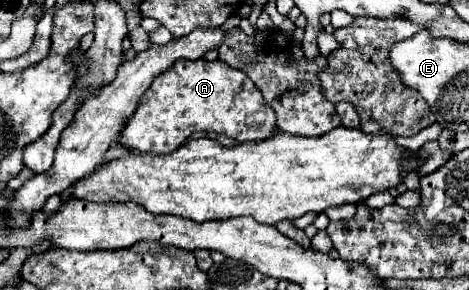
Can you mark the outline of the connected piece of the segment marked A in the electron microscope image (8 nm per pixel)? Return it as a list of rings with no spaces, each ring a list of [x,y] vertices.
[[[177,61],[169,71],[159,75],[147,93],[139,99],[135,113],[129,117],[125,129],[121,131],[119,143],[133,153],[171,153],[179,149],[191,135],[195,133],[225,133],[227,137],[243,143],[243,141],[263,141],[273,135],[277,129],[275,111],[263,101],[263,95],[255,87],[255,83],[239,69],[229,67],[223,61]]]

